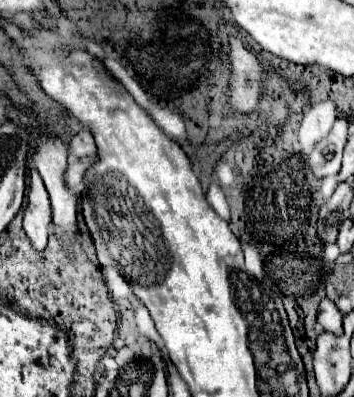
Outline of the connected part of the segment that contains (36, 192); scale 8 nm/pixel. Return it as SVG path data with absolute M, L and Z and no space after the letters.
M31 168L31 188L29 188L29 204L23 216L23 230L31 240L33 248L43 252L49 240L49 224L51 224L51 204L49 194L43 186L43 180L35 168Z

